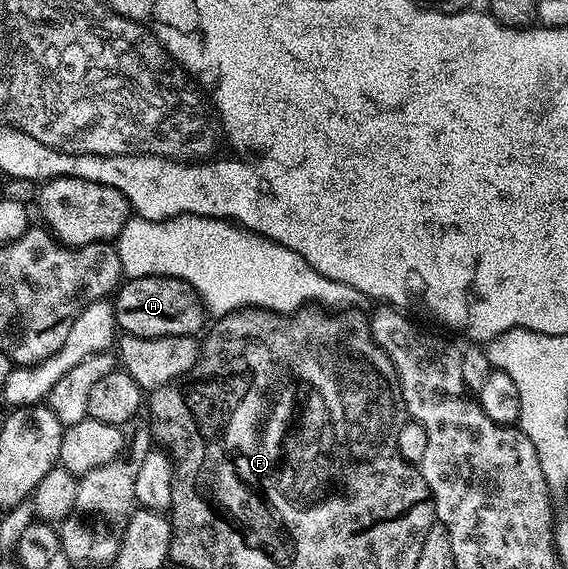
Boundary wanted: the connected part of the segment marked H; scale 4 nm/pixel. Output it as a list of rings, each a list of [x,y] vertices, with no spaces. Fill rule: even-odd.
[[[171,276],[127,279],[117,289],[112,303],[115,325],[128,336],[139,336],[140,338],[197,337],[208,324],[208,313],[202,299],[198,297],[198,291],[188,282]]]

